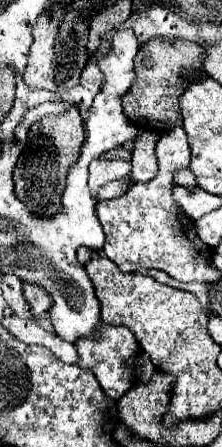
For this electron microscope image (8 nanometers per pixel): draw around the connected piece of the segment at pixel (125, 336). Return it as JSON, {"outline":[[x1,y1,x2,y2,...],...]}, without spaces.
{"outline":[[101,324,101,336,99,338,83,338,83,340,77,340,75,344,77,344,79,356,81,356,79,366,93,370,97,382,101,384,103,392,109,398,119,400,129,388,133,388,137,384,135,376,125,368,125,360,131,358,135,352,139,352,139,344,135,344,135,336,125,326]]}

